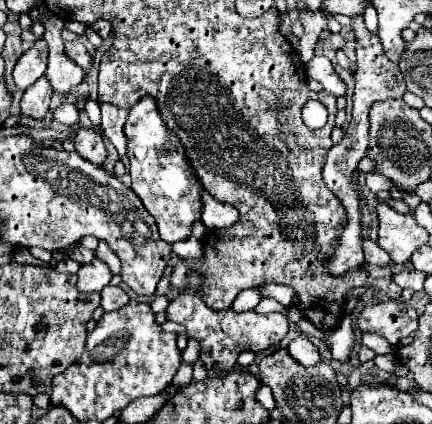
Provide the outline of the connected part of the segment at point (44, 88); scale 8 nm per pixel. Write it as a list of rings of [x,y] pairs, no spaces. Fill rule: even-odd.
[[[47,76],[39,78],[33,86],[29,86],[21,98],[21,112],[31,118],[45,118],[49,112],[49,100],[51,100],[51,82],[47,82]]]

